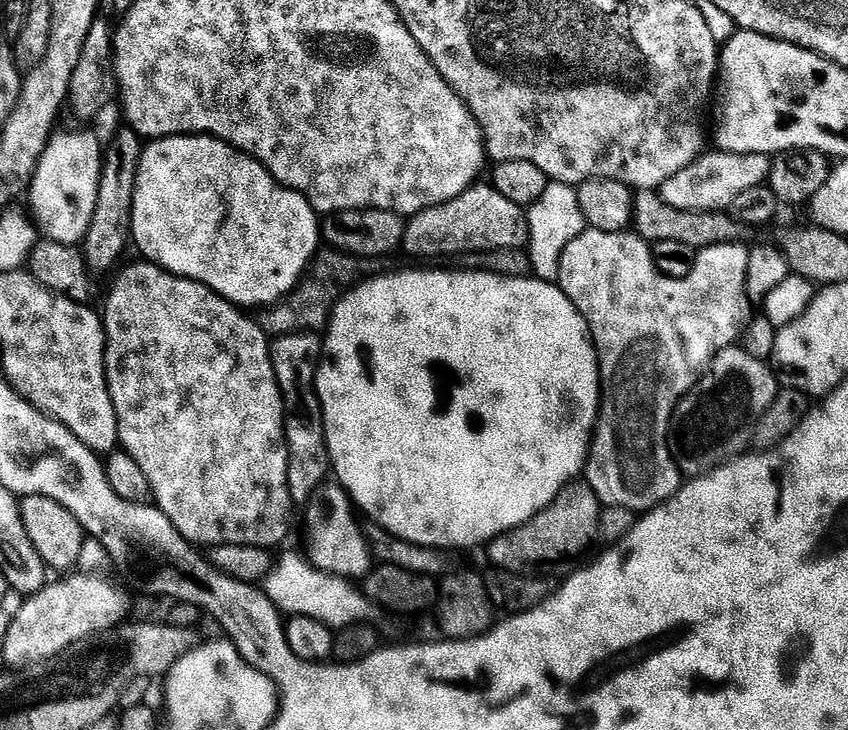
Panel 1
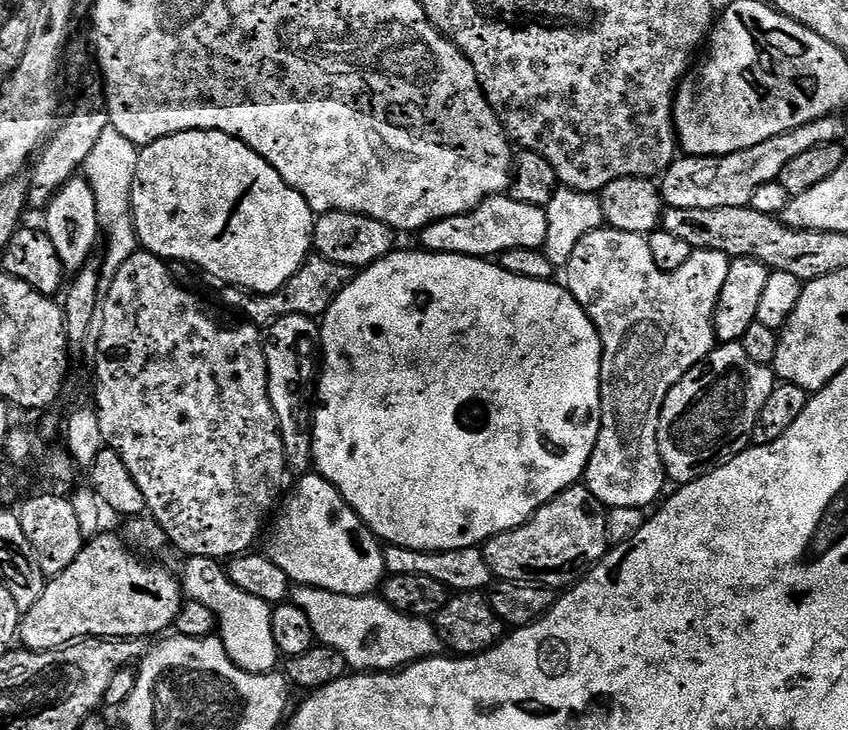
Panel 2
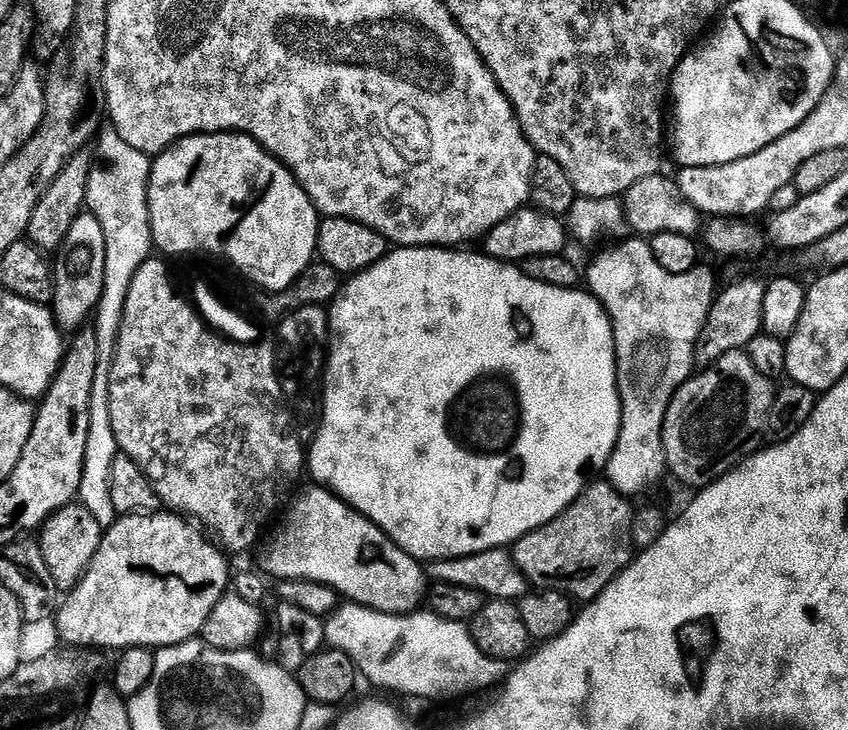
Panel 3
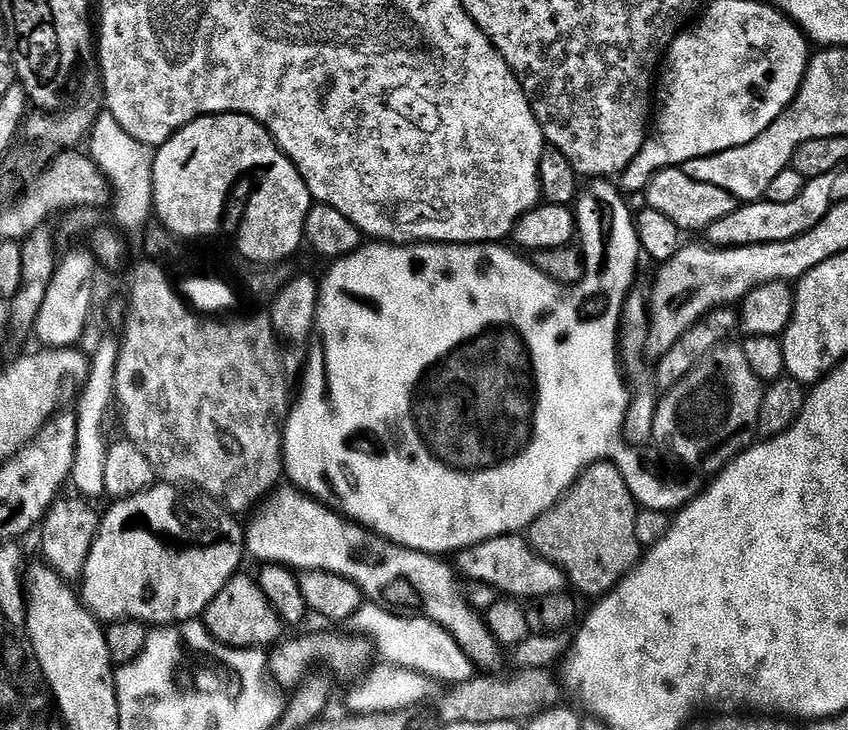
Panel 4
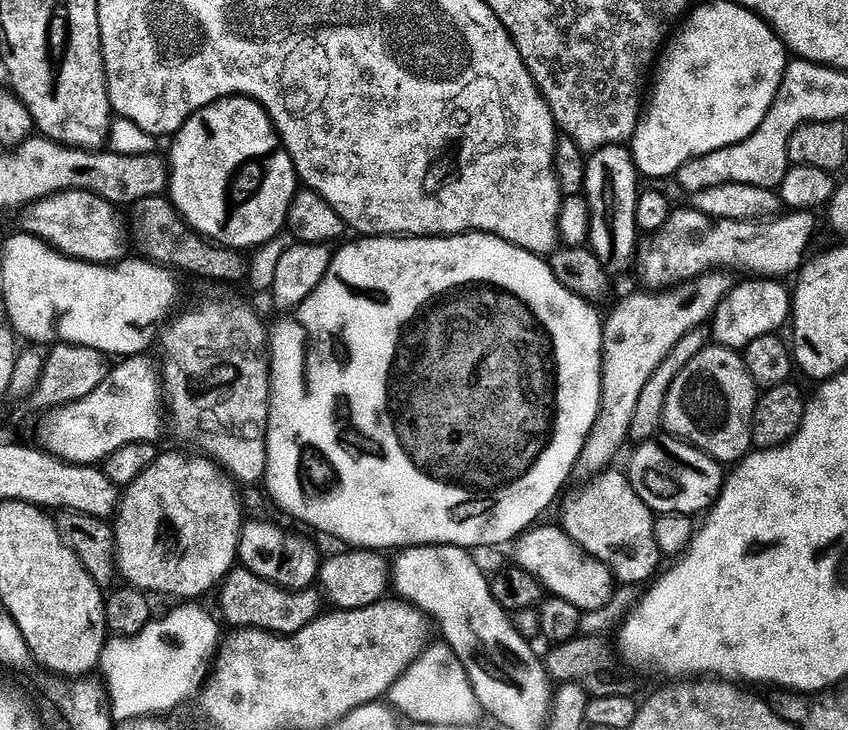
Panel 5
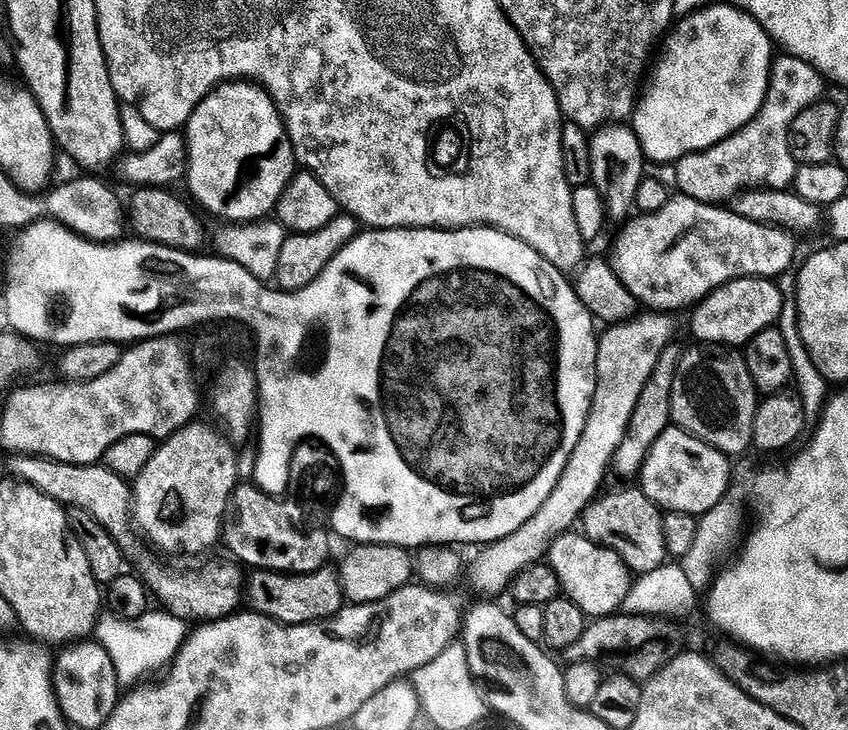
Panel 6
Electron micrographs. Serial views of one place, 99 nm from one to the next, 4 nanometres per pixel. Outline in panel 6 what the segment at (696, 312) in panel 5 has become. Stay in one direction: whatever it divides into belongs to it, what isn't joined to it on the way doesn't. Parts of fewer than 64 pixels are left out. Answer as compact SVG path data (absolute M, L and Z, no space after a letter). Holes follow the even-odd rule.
M644 312L621 324L607 327L597 341L596 388L588 412L587 424L579 438L562 478L536 514L512 535L485 545L488 549L488 574L476 572L474 578L484 578L486 590L505 593L521 571L537 565L557 536L569 533L583 517L585 509L601 493L605 474L612 458L625 437L637 400L653 374L661 352L673 341L669 315ZM644 314L644 315L643 315ZM605 332L605 333L604 333Z

